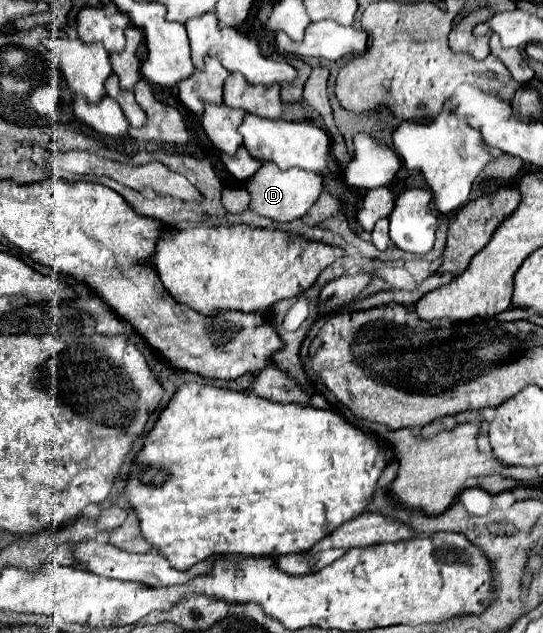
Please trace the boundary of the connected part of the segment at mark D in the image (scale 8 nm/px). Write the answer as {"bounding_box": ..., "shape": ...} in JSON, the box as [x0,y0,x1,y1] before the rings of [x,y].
{"bounding_box":[247,162,323,222],"shape":[[[267,162],[247,182],[247,190],[253,196],[251,210],[255,210],[259,216],[271,218],[275,222],[293,222],[297,218],[303,218],[307,214],[307,210],[317,202],[317,198],[323,190],[323,176],[315,174],[315,172],[305,172],[299,168],[291,168],[291,170],[283,172],[275,164]]]}

